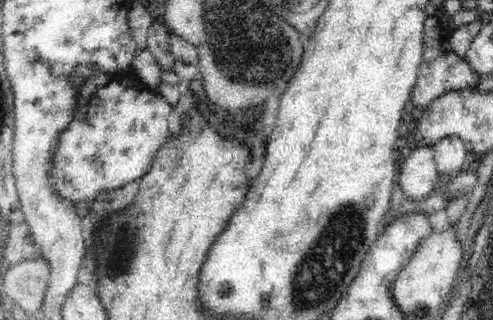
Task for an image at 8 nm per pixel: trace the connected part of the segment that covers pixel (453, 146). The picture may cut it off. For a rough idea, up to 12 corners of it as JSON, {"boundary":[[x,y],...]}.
{"boundary":[[460,137],[434,144],[434,160],[441,176],[460,172],[466,147]]}

